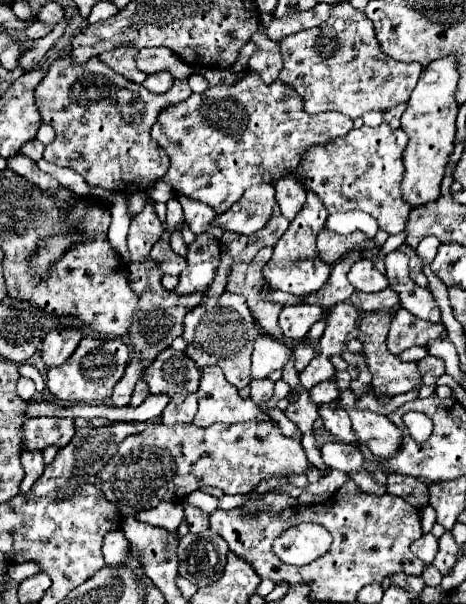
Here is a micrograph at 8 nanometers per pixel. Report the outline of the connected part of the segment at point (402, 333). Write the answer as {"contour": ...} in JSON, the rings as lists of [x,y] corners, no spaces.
{"contour":[[[398,310],[392,318],[386,346],[392,354],[402,354],[412,346],[424,346],[432,340],[446,340],[446,328],[440,322],[426,322],[406,310]]]}

